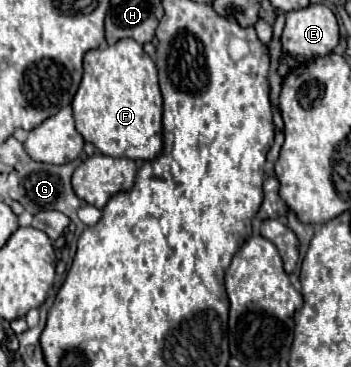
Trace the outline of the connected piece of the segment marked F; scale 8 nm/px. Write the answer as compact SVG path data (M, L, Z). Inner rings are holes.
M119 40L113 46L89 50L83 58L83 80L71 102L77 132L101 154L131 160L155 160L163 150L163 98L157 84L155 62L135 40Z

